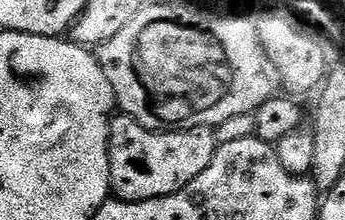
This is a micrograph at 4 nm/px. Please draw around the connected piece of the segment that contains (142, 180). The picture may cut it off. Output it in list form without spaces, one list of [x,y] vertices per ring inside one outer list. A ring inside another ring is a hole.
[[[118,114],[109,120],[109,181],[111,191],[127,203],[167,197],[179,193],[207,165],[218,149],[212,127],[193,127],[189,131],[148,131],[129,115]]]

